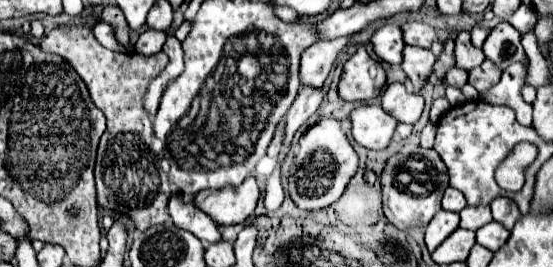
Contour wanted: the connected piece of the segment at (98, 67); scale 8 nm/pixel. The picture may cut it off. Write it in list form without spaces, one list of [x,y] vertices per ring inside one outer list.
[[[82,17],[70,21],[68,31],[52,29],[40,41],[40,49],[52,55],[62,55],[62,59],[74,67],[86,83],[92,101],[108,119],[108,129],[100,139],[94,169],[98,205],[110,207],[116,213],[126,213],[136,231],[146,231],[148,227],[162,225],[168,219],[168,199],[172,197],[168,175],[160,169],[160,159],[150,149],[154,129],[144,107],[148,85],[166,67],[168,57],[162,51],[158,55],[144,57],[138,53],[118,53],[106,49],[92,35],[92,29],[80,27],[80,23]]]

